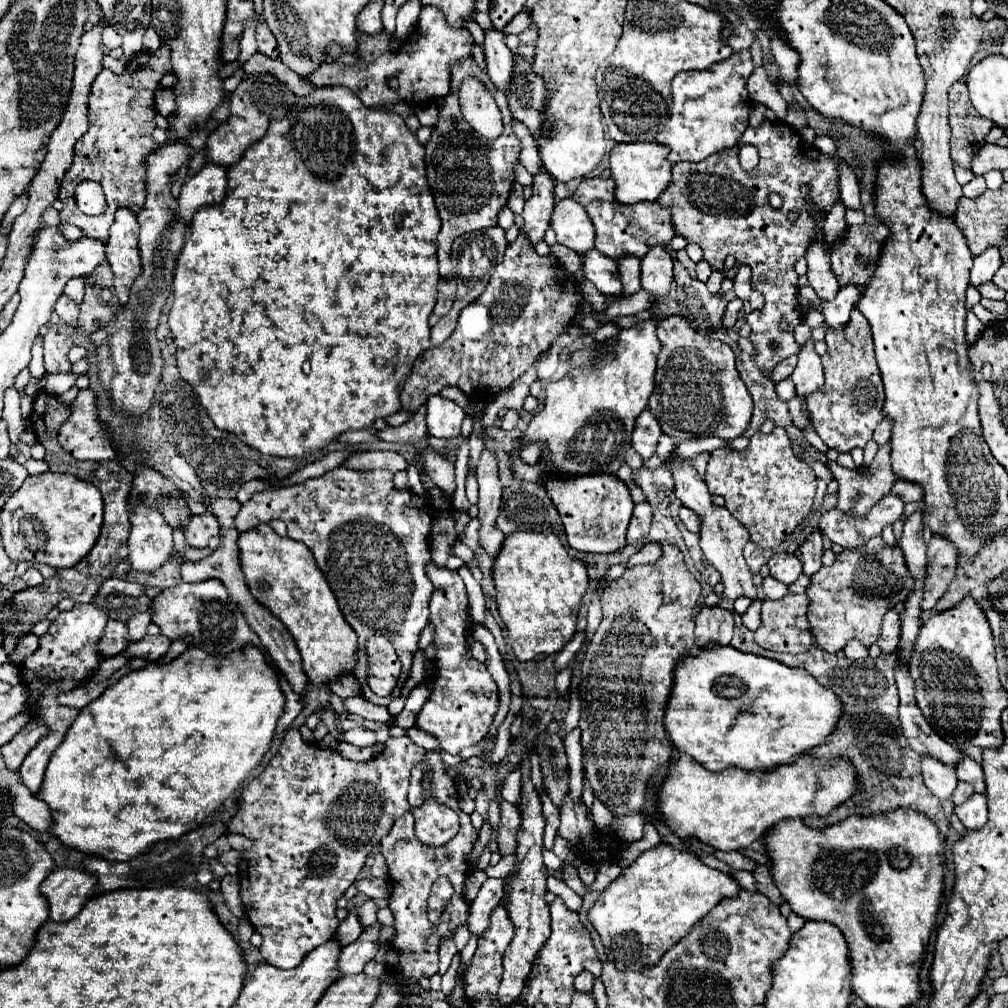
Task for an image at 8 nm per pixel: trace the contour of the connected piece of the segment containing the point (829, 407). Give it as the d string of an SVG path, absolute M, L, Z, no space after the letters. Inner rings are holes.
M853 310L851 322L845 328L827 330L825 344L827 354L821 356L821 364L825 370L825 386L823 390L817 390L815 394L807 396L809 418L815 432L829 448L835 448L837 452L851 452L857 446L863 448L871 440L877 424L885 418L885 392L881 372L873 354L873 338L867 318L859 310Z

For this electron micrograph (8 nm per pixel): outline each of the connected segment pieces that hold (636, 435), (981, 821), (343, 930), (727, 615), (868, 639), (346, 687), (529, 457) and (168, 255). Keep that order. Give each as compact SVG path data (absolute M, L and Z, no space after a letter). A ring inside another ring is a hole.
M643 410L639 414L639 418L635 420L635 430L633 430L633 448L643 456L643 458L649 458L655 454L655 446L657 446L657 440L661 436L661 426L657 422L657 418L649 412L649 410Z
M973 794L967 802L955 806L955 814L967 830L983 828L987 822L987 796L985 794Z
M351 908L349 916L339 924L333 940L339 942L341 946L347 946L347 944L355 942L361 936L361 932L363 932L363 928L361 928L359 918L357 918L357 908Z
M701 606L695 616L695 644L699 648L729 644L733 638L731 612L717 606Z
M875 536L859 548L843 550L831 566L821 566L821 570L811 576L811 586L807 588L811 600L809 622L817 646L835 654L843 650L849 640L859 640L869 648L879 638L885 612L899 602L903 604L913 590L915 580L907 572L903 550L897 544L889 546L881 536Z
M343 674L337 680L329 682L329 690L335 692L339 698L349 698L349 696L359 696L359 682L351 674Z
M541 442L527 444L527 446L523 446L523 448L519 450L519 456L521 456L521 460L523 460L525 464L537 464L539 458L541 458L541 454L543 454Z
M171 142L167 146L161 146L147 158L147 200L143 208L137 212L139 222L139 252L143 262L143 274L135 282L131 290L131 298L127 306L119 308L117 320L113 320L107 328L95 332L91 338L97 346L99 356L99 368L101 368L101 380L105 388L113 396L113 406L127 412L141 416L149 410L153 402L153 392L157 388L157 382L161 382L161 370L163 370L163 358L161 358L161 344L155 336L159 314L173 292L173 268L177 262L177 256L183 248L183 240L187 234L187 228L179 222L175 222L175 208L177 200L171 196L171 174L177 174L183 162L189 160L189 152L193 152L187 144Z

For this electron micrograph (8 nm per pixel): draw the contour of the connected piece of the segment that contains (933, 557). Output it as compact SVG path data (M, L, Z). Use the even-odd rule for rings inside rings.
M935 534L927 544L927 578L923 590L921 610L933 610L937 600L945 594L951 578L955 576L957 548L943 536Z

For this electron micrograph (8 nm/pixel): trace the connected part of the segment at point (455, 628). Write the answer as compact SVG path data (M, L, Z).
M435 562L427 564L427 576L433 584L429 624L435 630L431 644L437 648L433 658L433 674L437 678L433 678L429 702L425 702L417 714L415 726L435 736L445 752L459 754L461 748L475 746L489 732L499 706L499 690L485 663L467 654L467 638L473 622L469 620L469 600L461 576L449 568L439 568Z

